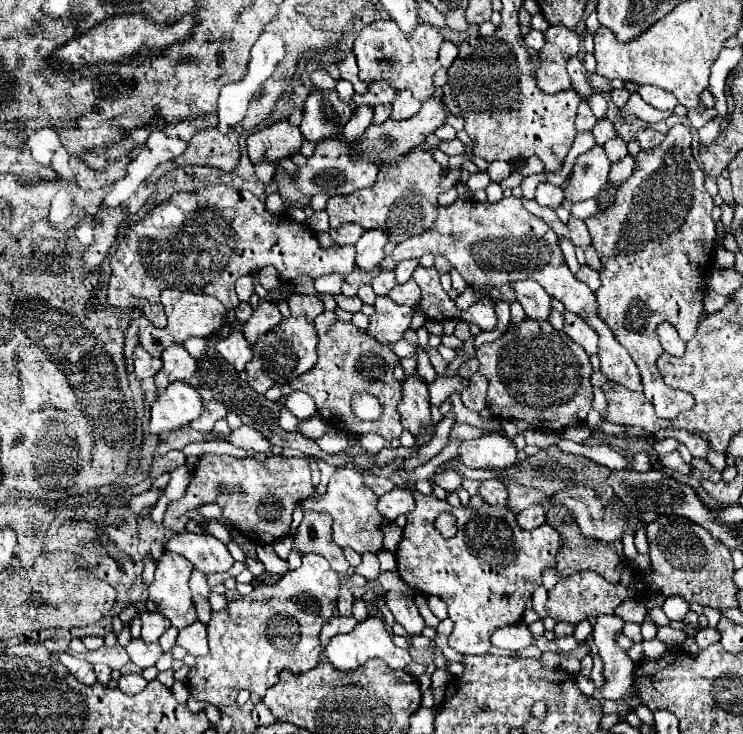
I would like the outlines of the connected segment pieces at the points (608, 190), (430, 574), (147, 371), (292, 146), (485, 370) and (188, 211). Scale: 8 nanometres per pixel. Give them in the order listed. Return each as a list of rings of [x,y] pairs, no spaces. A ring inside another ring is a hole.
[[[608,183],[600,193],[598,193],[598,209],[600,211],[606,211],[612,201],[616,201],[616,191],[618,191],[620,185],[614,185],[614,183]]]
[[[414,491],[416,509],[408,513],[408,521],[404,527],[402,541],[396,549],[398,575],[406,585],[424,595],[438,595],[450,611],[450,619],[454,621],[454,631],[448,639],[448,645],[464,655],[482,655],[490,651],[490,633],[500,625],[514,625],[522,619],[526,609],[526,601],[532,597],[534,589],[542,583],[542,571],[552,567],[554,555],[560,547],[560,535],[548,525],[542,525],[532,531],[524,531],[516,523],[516,515],[502,505],[482,505],[480,509],[450,507],[450,513],[458,521],[458,535],[444,539],[438,531],[434,531],[434,519],[442,513],[442,501],[434,499],[434,495],[422,495]]]
[[[144,347],[134,349],[134,369],[136,369],[136,377],[138,379],[148,379],[154,377],[160,371],[162,361],[158,357],[148,355],[148,351],[144,351]]]
[[[280,119],[280,121],[272,123],[270,127],[264,127],[256,133],[248,135],[248,139],[246,139],[248,157],[252,163],[272,161],[274,165],[280,159],[290,157],[294,151],[298,151],[300,143],[302,143],[300,129],[292,127],[288,123],[288,119]]]
[[[524,319],[518,325],[510,325],[508,331],[494,343],[484,343],[476,357],[480,361],[478,373],[488,379],[486,407],[498,419],[524,419],[534,429],[550,429],[558,431],[570,425],[582,425],[586,421],[588,411],[592,409],[592,383],[590,373],[592,365],[588,353],[574,343],[564,331],[554,329],[548,321]]]
[[[212,185],[196,193],[174,193],[168,201],[156,205],[144,219],[126,229],[124,239],[110,259],[112,277],[108,283],[108,303],[112,307],[140,309],[154,327],[164,327],[166,315],[160,303],[160,293],[168,287],[204,291],[220,299],[226,309],[236,309],[238,295],[234,291],[234,283],[242,275],[272,265],[278,269],[282,281],[292,281],[298,275],[318,279],[322,275],[336,273],[348,277],[354,269],[354,255],[354,245],[334,245],[330,249],[322,249],[316,241],[316,235],[306,223],[298,223],[290,215],[270,215],[264,201],[254,197],[250,191],[240,193],[226,185]]]

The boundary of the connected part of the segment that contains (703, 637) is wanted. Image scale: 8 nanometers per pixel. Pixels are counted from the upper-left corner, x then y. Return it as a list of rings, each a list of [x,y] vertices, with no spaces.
[[[706,627],[706,629],[698,631],[698,635],[696,635],[696,641],[698,641],[700,649],[706,649],[708,645],[712,645],[712,643],[720,641],[720,633],[718,633],[716,629],[710,629],[710,627]]]

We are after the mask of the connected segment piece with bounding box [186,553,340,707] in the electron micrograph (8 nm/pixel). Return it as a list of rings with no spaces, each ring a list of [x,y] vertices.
[[[308,553],[302,565],[282,575],[274,585],[258,585],[246,597],[238,591],[228,591],[226,609],[212,611],[208,627],[210,653],[196,659],[196,667],[188,673],[188,687],[196,701],[206,701],[216,707],[236,705],[242,689],[264,695],[266,689],[278,683],[282,671],[302,673],[314,669],[320,661],[320,629],[334,615],[340,579],[330,569],[322,555]]]

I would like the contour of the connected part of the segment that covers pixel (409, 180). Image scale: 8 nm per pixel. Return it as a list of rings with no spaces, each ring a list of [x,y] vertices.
[[[414,149],[400,157],[396,163],[384,165],[372,187],[342,197],[330,197],[326,207],[330,225],[338,227],[346,221],[352,221],[364,229],[380,229],[388,233],[390,241],[402,243],[432,227],[438,207],[436,199],[442,191],[448,191],[460,179],[460,171],[460,167],[442,167],[426,149]]]

